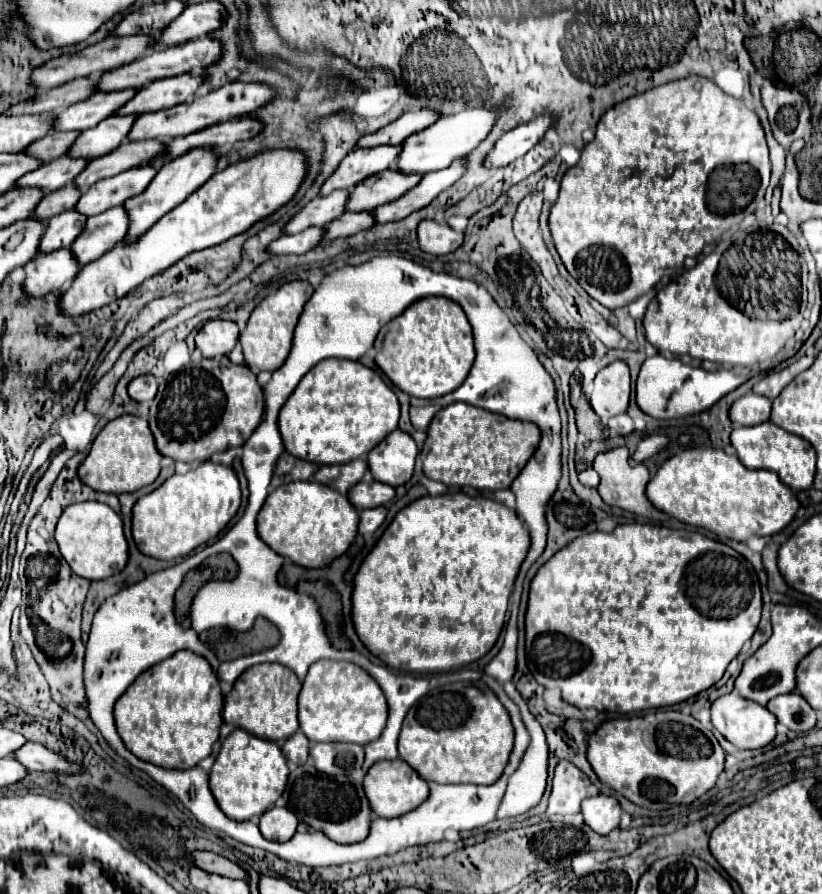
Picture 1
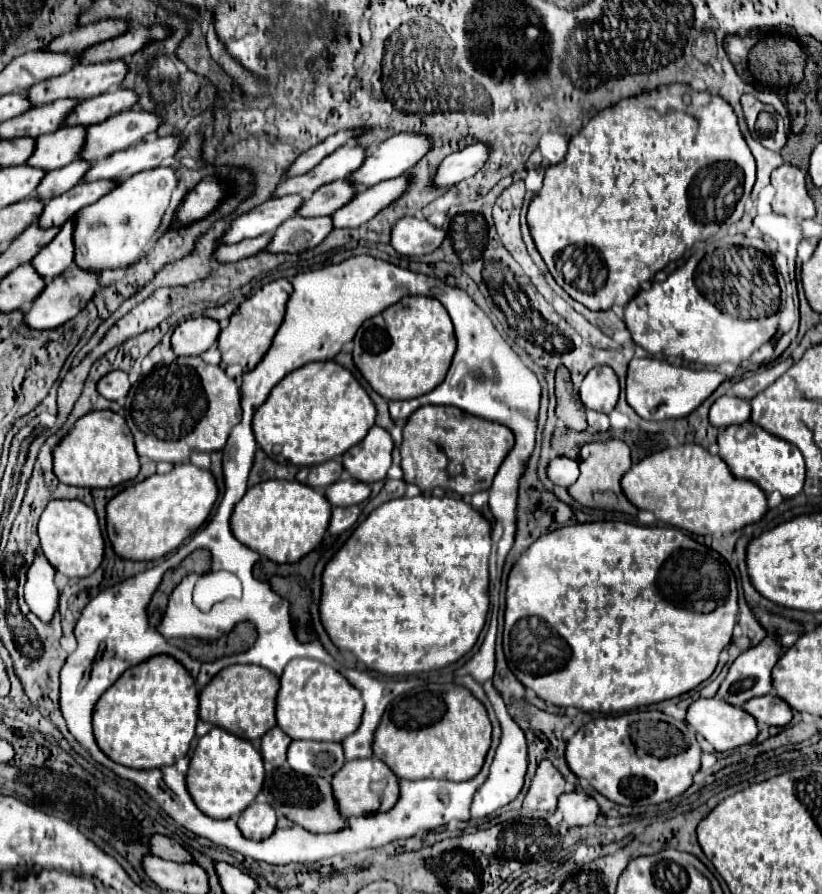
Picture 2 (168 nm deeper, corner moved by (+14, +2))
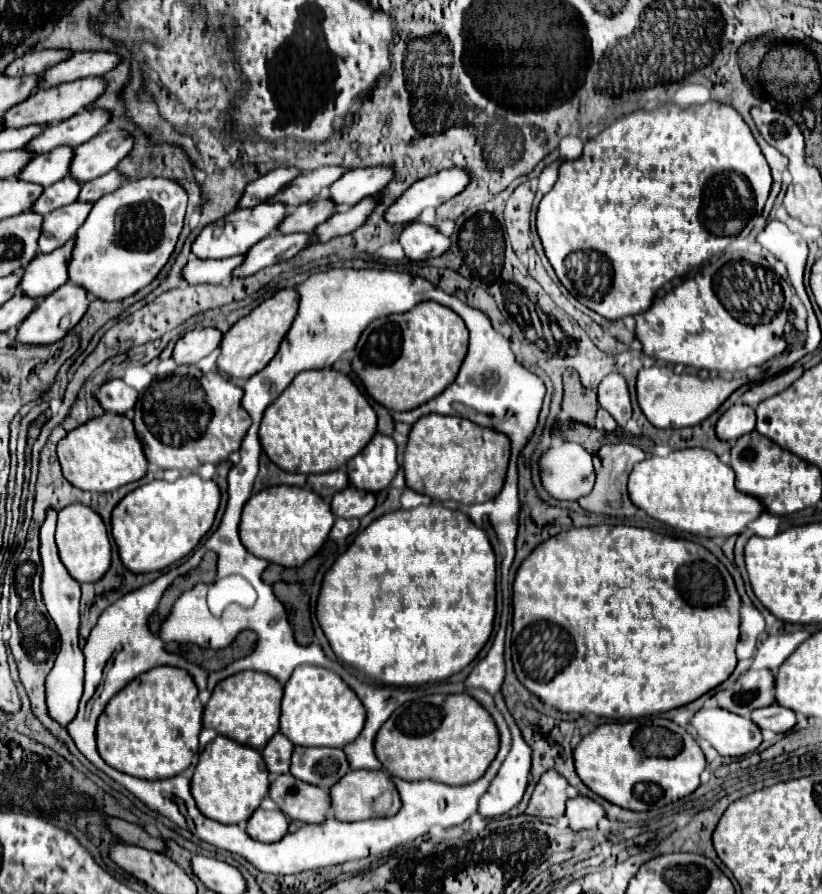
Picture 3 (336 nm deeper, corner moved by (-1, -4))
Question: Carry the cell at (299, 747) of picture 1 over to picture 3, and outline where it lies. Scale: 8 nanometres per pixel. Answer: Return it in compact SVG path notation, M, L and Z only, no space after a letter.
M274 734L272 740L262 750L262 758L266 762L266 768L270 774L288 774L290 770L290 756L292 756L294 744L284 734Z

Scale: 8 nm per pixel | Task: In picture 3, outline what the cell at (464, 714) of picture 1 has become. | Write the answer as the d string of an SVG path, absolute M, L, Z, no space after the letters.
M432 694L392 712L374 738L382 768L402 780L438 780L462 786L480 778L498 752L498 730L492 716L468 694Z

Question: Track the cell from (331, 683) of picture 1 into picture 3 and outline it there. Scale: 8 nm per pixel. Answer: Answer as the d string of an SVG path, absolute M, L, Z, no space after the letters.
M302 664L284 684L280 732L296 746L346 746L364 728L366 710L358 696L332 670Z

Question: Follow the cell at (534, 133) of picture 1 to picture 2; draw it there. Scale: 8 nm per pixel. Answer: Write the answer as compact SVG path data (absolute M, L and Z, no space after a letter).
M475 142L471 146L467 146L465 150L461 152L455 152L455 154L449 154L443 162L441 162L441 168L437 170L437 176L435 176L435 184L437 186L455 186L459 184L461 180L465 178L471 178L475 176L483 166L485 166L485 160L489 158L489 152L491 152L491 146L485 144L485 142Z

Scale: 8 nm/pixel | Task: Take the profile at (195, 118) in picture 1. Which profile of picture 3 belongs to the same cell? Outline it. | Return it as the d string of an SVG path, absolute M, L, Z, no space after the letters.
M102 130L96 138L74 148L70 176L80 184L100 178L114 170L118 162L132 150L132 136L124 130Z

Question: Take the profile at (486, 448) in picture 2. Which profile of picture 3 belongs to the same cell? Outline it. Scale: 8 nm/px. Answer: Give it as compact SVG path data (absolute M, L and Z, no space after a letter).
M428 414L412 424L404 450L406 486L438 500L480 504L498 496L510 458L510 440L456 416Z

